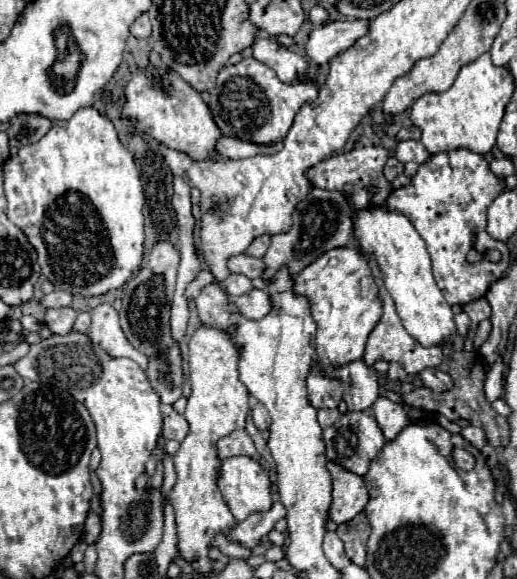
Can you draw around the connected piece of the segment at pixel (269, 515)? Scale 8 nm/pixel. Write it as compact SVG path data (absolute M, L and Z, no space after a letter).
M275 499L271 509L261 511L261 513L251 513L245 521L237 523L235 529L227 535L227 539L237 541L245 547L255 547L283 517L285 517L285 507L281 501Z

